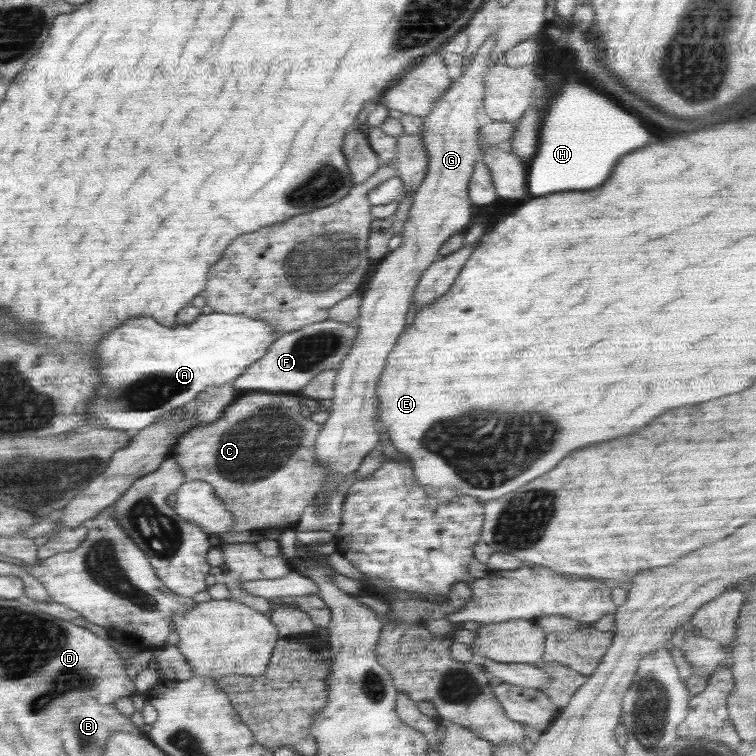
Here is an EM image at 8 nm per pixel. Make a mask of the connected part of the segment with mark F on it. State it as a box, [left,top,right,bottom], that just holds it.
[232,318,358,394]

